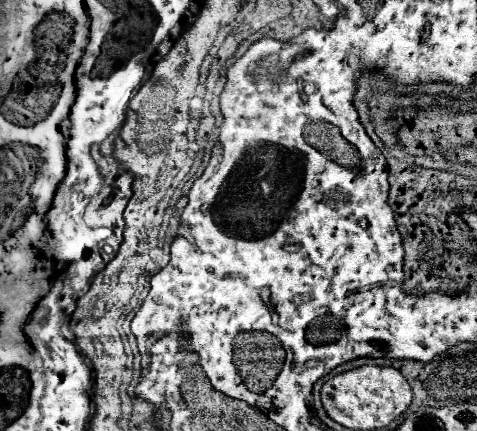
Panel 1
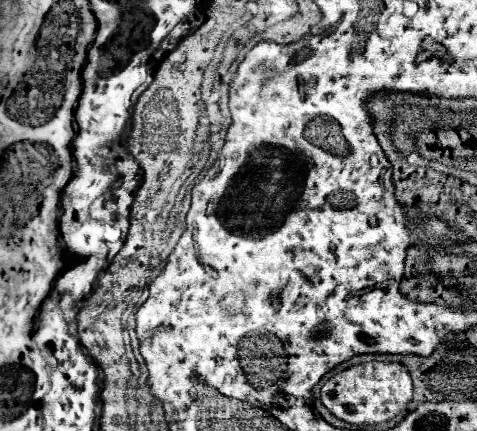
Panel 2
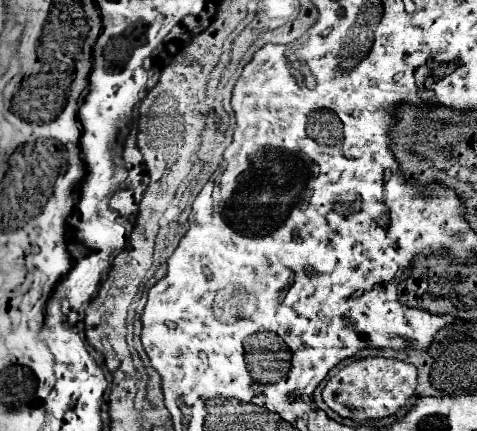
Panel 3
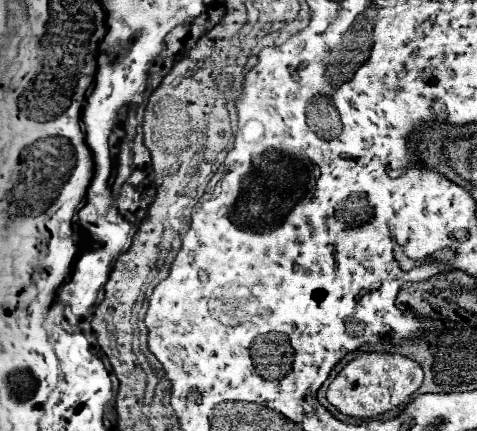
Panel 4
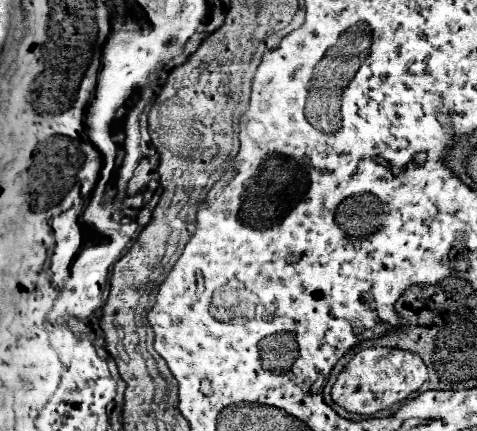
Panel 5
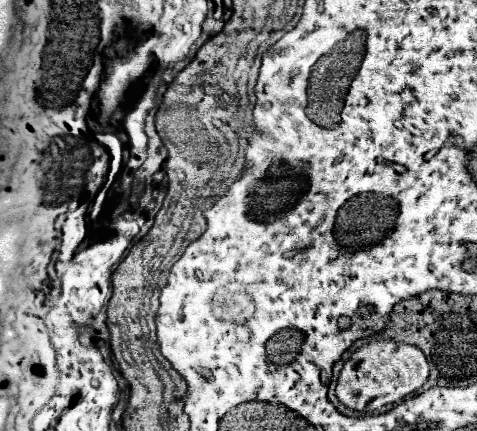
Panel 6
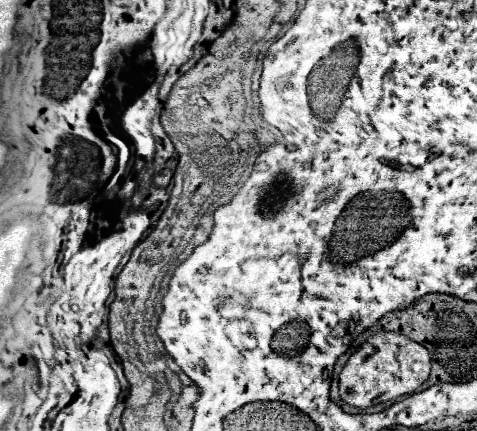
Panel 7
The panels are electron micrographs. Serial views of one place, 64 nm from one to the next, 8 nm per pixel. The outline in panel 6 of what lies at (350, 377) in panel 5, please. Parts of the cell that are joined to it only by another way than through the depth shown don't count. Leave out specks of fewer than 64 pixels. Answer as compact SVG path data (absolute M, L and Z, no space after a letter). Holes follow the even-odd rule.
M376 340L362 348L358 348L348 362L344 362L338 386L336 386L336 398L350 410L372 414L374 410L396 404L416 392L428 378L428 362L424 354L410 344L394 342L394 340Z

